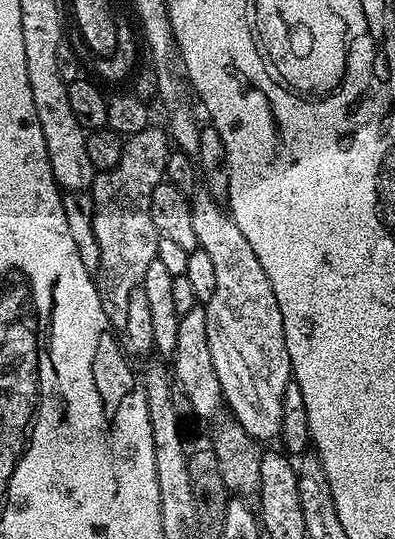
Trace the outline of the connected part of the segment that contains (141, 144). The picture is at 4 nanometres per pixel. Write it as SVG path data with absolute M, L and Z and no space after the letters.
M149 127L129 136L118 167L97 172L92 180L92 218L100 248L100 267L95 270L94 280L102 299L102 311L106 311L108 324L116 331L126 327L130 295L143 286L146 267L156 260L160 242L154 219L150 219L154 187L165 180L168 171L170 137L160 129Z

